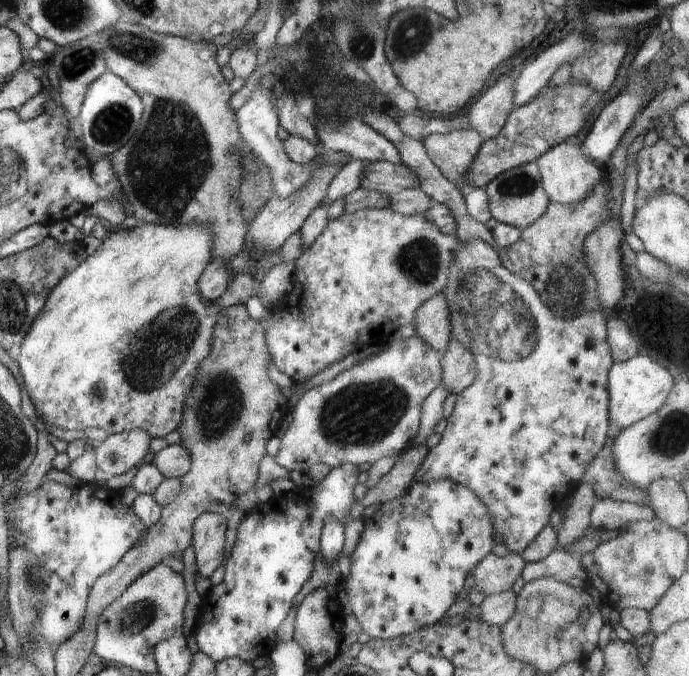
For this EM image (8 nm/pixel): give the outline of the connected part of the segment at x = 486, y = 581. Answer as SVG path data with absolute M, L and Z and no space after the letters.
M490 553L472 571L475 589L486 596L511 590L516 578L523 573L526 563L519 554L510 553L501 557Z

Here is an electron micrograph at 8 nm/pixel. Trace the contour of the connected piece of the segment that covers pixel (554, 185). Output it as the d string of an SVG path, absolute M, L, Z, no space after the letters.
M575 138L564 140L554 148L550 148L535 161L546 196L550 202L560 202L560 204L578 204L580 200L584 200L592 192L592 188L600 182L605 172L605 168L587 156L582 144Z

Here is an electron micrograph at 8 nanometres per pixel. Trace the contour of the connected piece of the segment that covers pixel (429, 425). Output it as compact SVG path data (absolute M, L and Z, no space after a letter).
M438 386L426 397L422 404L422 414L420 417L420 430L416 432L416 438L412 444L423 444L428 437L433 434L436 424L444 416L443 408L449 392L442 386Z

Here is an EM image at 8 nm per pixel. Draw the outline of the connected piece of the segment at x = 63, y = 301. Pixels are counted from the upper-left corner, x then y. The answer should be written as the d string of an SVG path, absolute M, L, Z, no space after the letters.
M143 224L136 228L120 229L108 236L100 244L100 248L87 255L82 264L72 270L52 288L42 312L32 321L32 328L24 338L20 346L20 354L15 359L17 362L17 378L20 384L26 386L26 392L35 410L48 420L49 424L61 428L62 430L90 430L94 427L104 430L109 435L121 433L122 431L142 430L148 432L151 438L164 438L173 430L177 430L182 422L182 411L184 410L184 400L191 391L192 384L196 380L198 364L204 362L204 358L212 352L212 330L216 326L216 318L220 314L220 307L212 300L204 300L198 290L198 280L202 272L206 270L206 264L212 260L212 242L214 236L210 228L202 224L180 224L180 226L164 224Z

